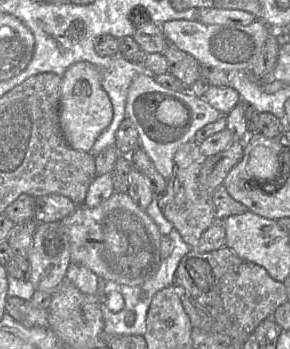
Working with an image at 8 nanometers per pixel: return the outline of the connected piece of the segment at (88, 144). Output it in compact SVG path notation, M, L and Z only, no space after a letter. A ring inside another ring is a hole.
M77 62L62 75L59 123L67 144L79 151L89 152L98 136L110 125L113 107L101 84L101 71L89 62Z

